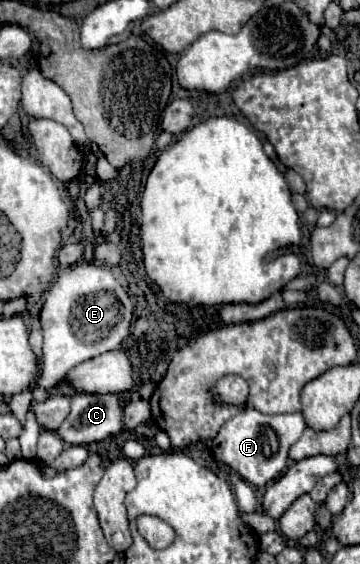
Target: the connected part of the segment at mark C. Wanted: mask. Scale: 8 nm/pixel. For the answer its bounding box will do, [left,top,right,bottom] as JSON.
[57,392,123,444]

